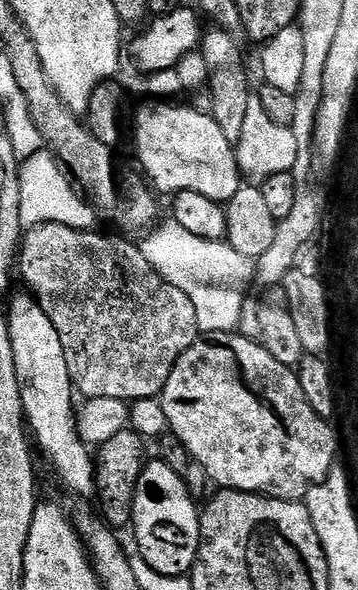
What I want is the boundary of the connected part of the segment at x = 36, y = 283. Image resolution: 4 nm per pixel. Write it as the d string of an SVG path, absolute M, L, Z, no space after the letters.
M40 224L31 227L24 236L22 255L20 257L20 273L22 272L22 276L28 284L26 286L37 297L42 309L48 314L48 318L52 318L52 326L56 326L56 330L60 334L60 342L64 342L64 354L68 358L68 366L74 379L75 389L81 395L83 392L83 397L86 400L116 398L117 400L135 402L142 399L161 397L162 391L170 383L171 376L174 375L178 360L200 339L200 325L196 314L196 306L192 302L192 298L188 298L188 294L184 294L184 290L169 284L151 266L141 247L137 243L133 244L130 241L133 239L123 238L118 234L114 234L116 236L105 236L104 233L98 231L73 228L72 226L60 226L59 224Z

